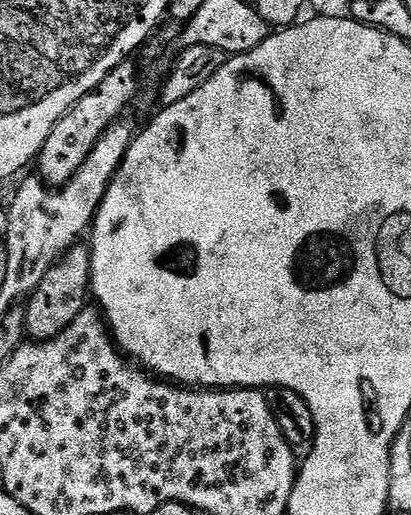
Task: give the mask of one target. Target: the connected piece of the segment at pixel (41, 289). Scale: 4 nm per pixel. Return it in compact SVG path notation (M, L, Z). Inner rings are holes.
M75 244L59 258L44 280L40 280L25 303L27 335L36 342L55 338L76 320L76 316L80 316L82 310L87 309L90 297L90 248L86 244Z

